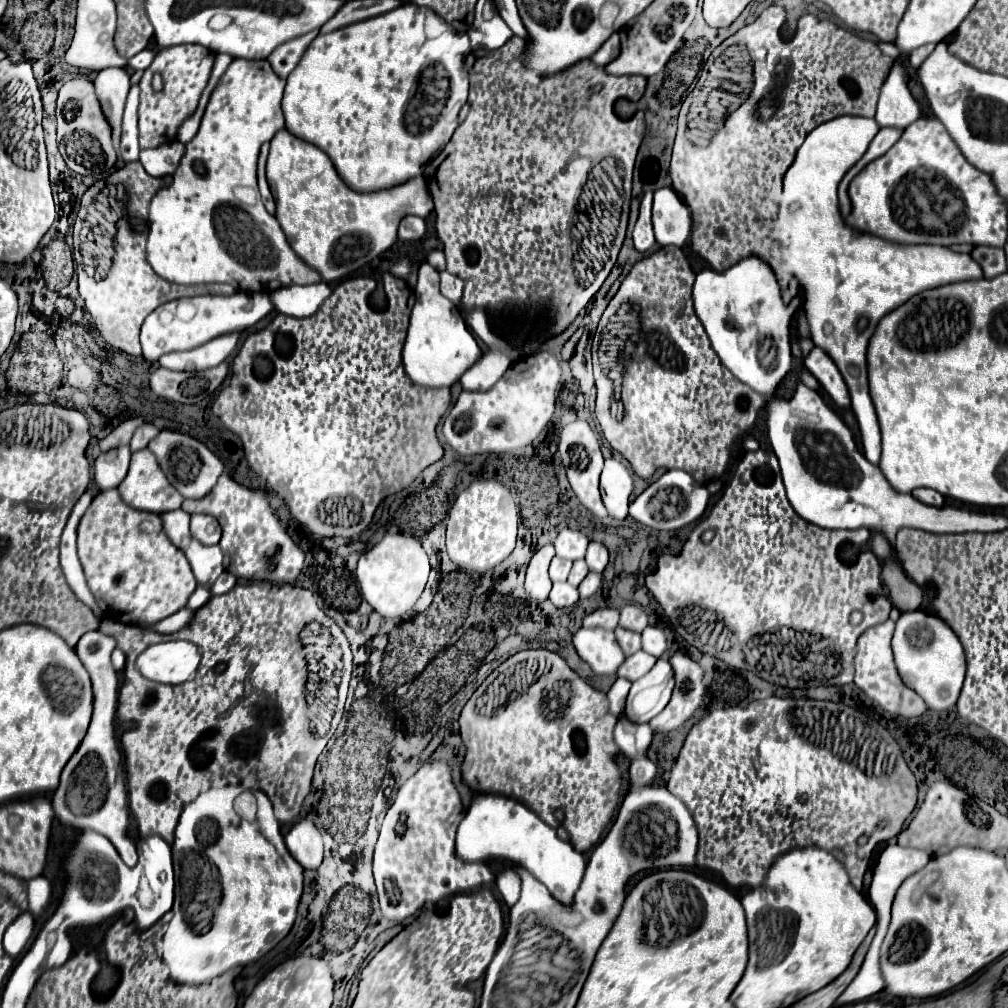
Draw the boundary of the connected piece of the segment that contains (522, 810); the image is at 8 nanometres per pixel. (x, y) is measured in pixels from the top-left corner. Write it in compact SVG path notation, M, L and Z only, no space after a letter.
M480 794L472 800L456 834L456 856L462 862L484 862L488 858L504 858L522 864L554 894L556 900L570 904L584 876L584 856L570 842L558 838L556 830L544 824L518 800L498 794Z

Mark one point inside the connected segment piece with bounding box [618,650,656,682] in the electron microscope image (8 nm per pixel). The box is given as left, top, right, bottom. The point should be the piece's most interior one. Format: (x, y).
(635, 666)

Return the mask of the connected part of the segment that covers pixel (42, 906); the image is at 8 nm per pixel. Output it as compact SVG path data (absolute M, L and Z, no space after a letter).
M38 876L28 882L28 910L34 916L42 916L52 902L52 882L44 876Z

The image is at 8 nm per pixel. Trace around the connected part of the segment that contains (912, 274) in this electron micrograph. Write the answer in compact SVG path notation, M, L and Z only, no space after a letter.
M838 116L814 128L804 144L800 146L794 164L788 168L784 176L784 192L780 200L780 242L786 244L786 258L788 266L792 266L792 274L800 280L804 288L804 308L806 318L810 324L812 342L824 348L832 360L836 362L838 370L848 384L852 396L852 410L856 414L860 436L862 436L862 450L864 456L878 464L880 460L880 426L876 418L876 410L868 392L868 366L866 366L866 352L868 342L878 326L878 322L892 312L894 308L908 302L912 296L920 294L922 290L932 290L938 286L966 282L966 280L980 280L984 278L982 268L970 258L970 254L956 254L942 246L900 246L894 242L880 240L872 234L860 234L848 228L838 210L838 196L836 188L844 174L856 164L858 158L866 152L870 140L878 134L878 124L874 118L862 116Z

